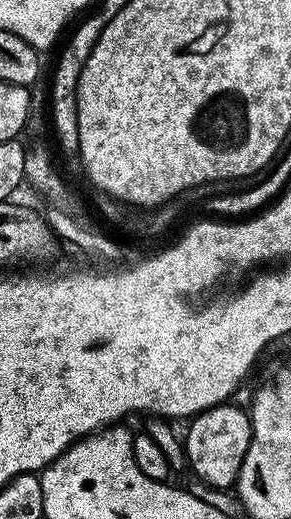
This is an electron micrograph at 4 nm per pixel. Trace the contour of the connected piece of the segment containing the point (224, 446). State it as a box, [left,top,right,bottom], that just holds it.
[184,402,252,489]

